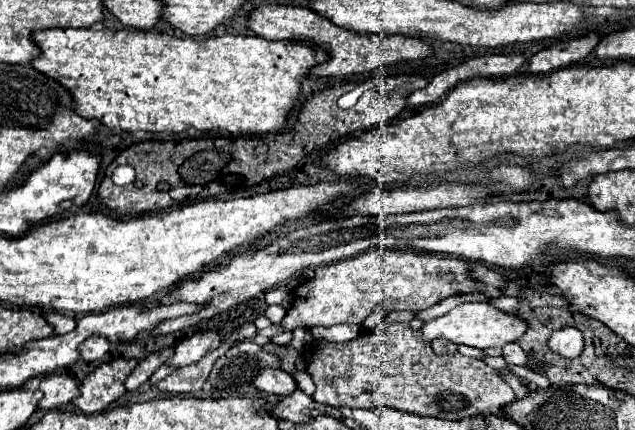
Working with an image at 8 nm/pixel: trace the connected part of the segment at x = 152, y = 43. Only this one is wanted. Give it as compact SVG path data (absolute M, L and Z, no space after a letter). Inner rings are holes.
M42 29L32 33L40 55L30 61L34 69L58 81L74 97L74 111L86 119L98 119L116 131L182 133L190 127L208 131L224 129L232 135L264 135L286 125L286 117L300 93L300 79L318 63L326 61L326 51L304 43L266 41L262 37L170 37L150 31L128 29Z

